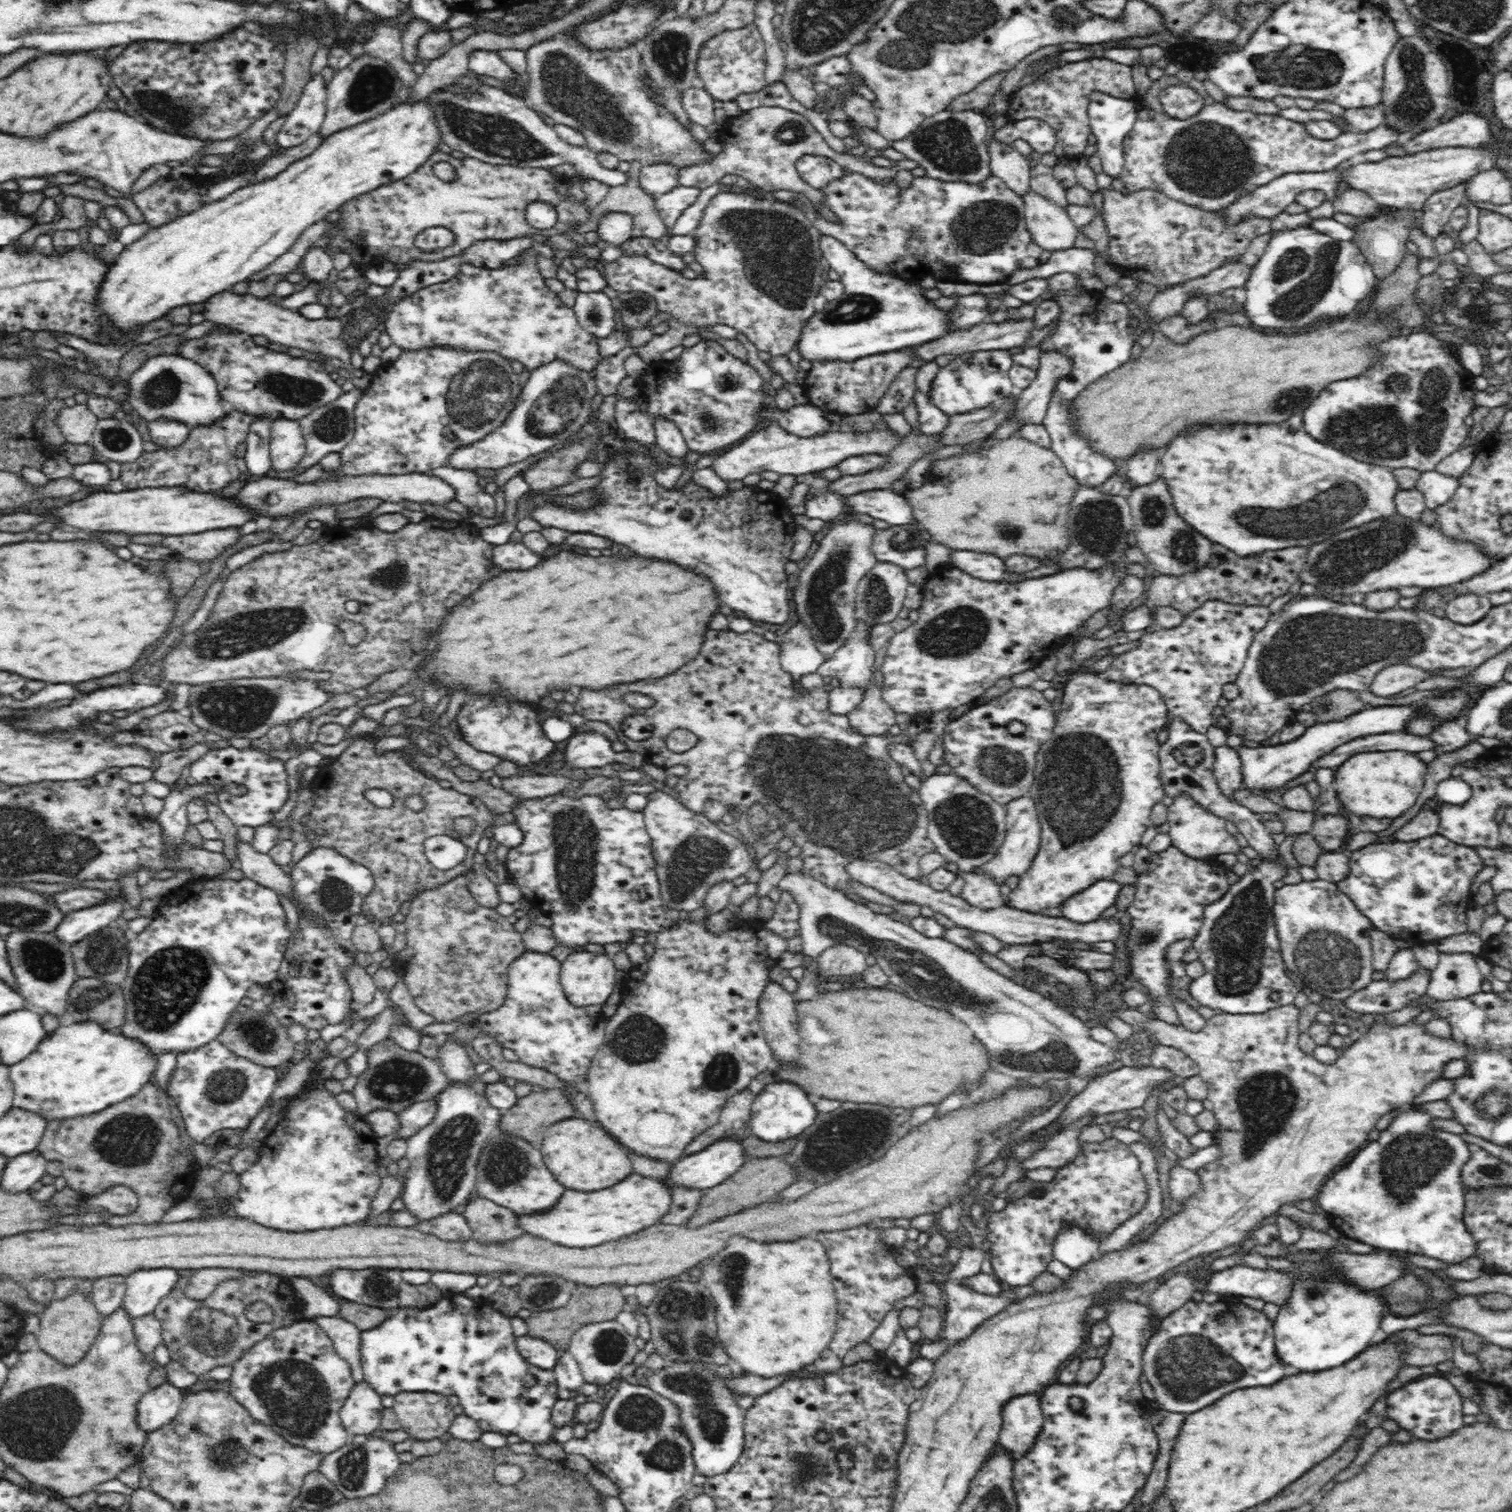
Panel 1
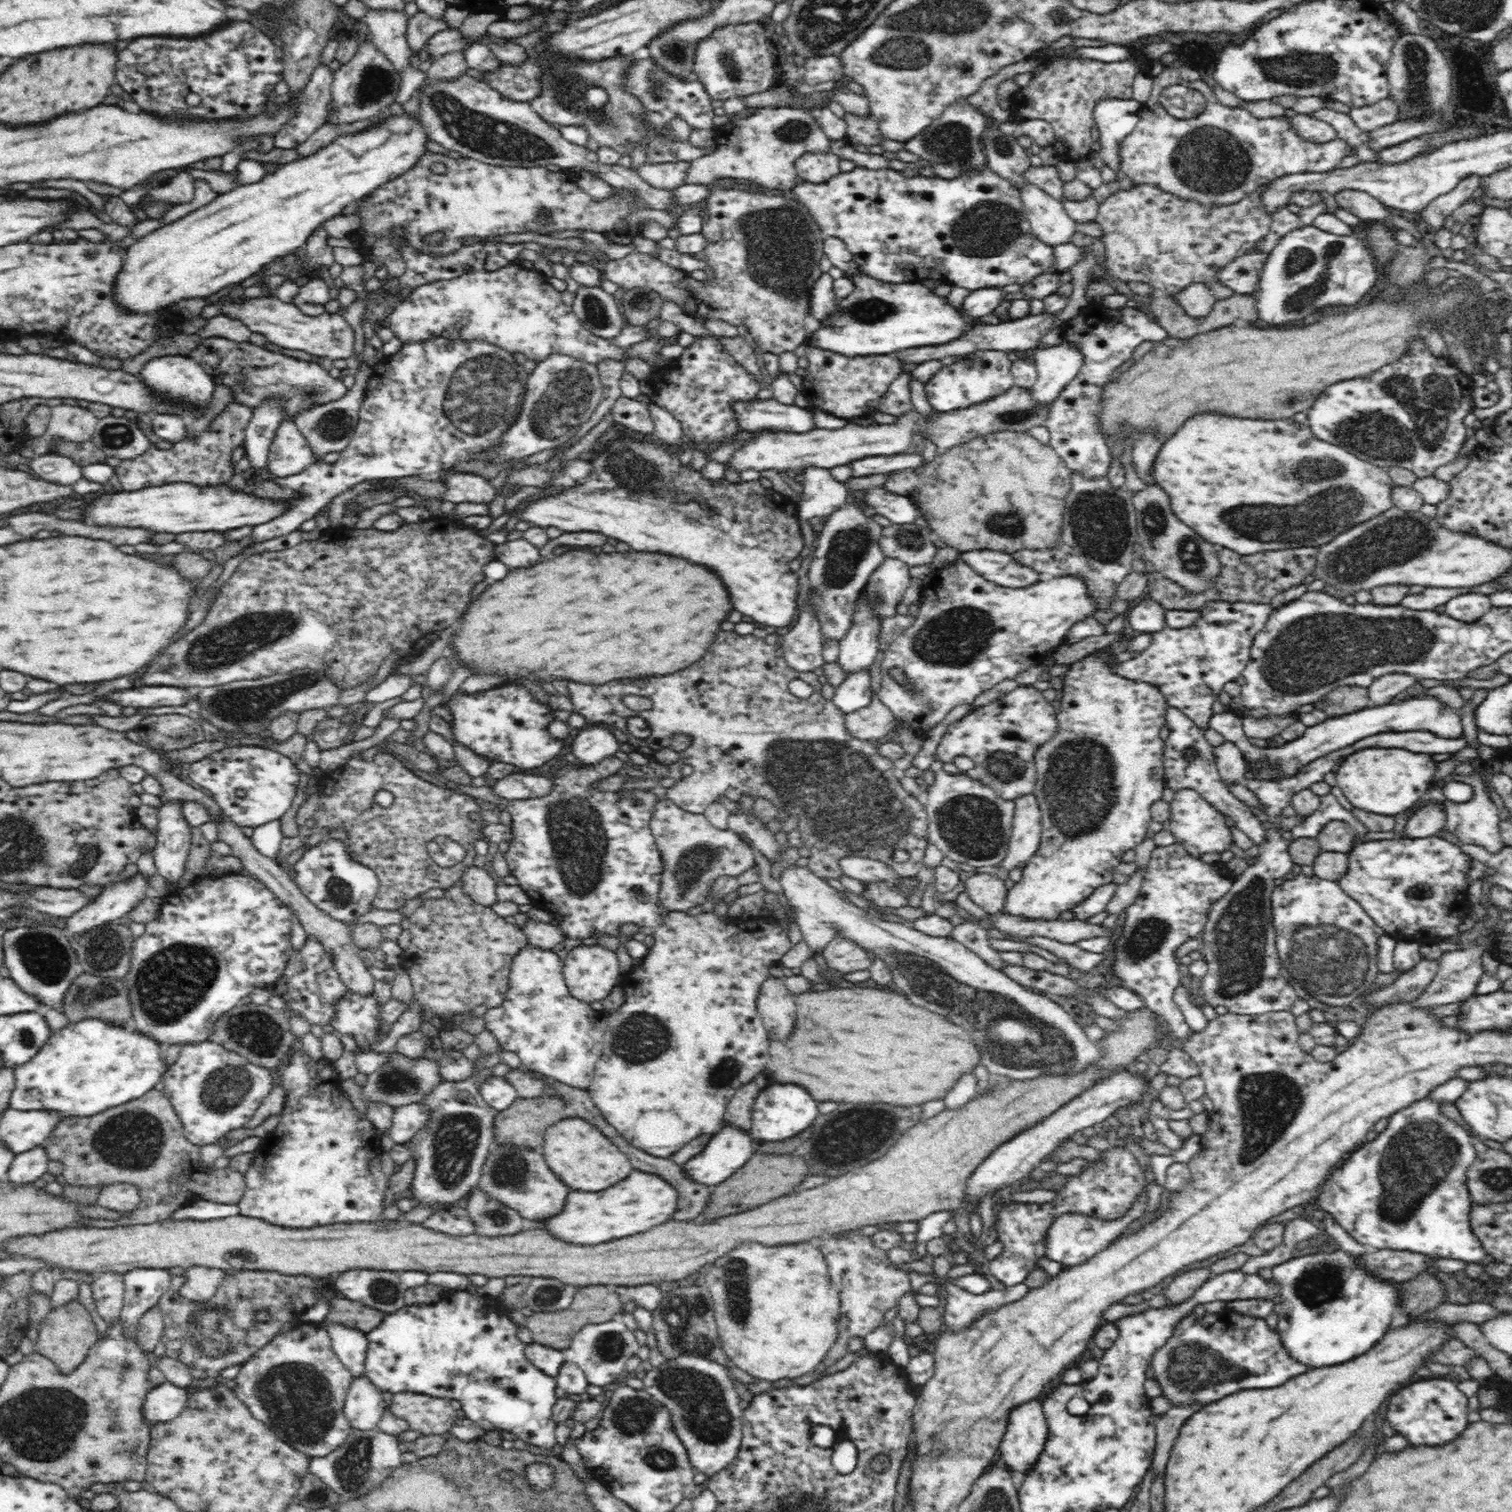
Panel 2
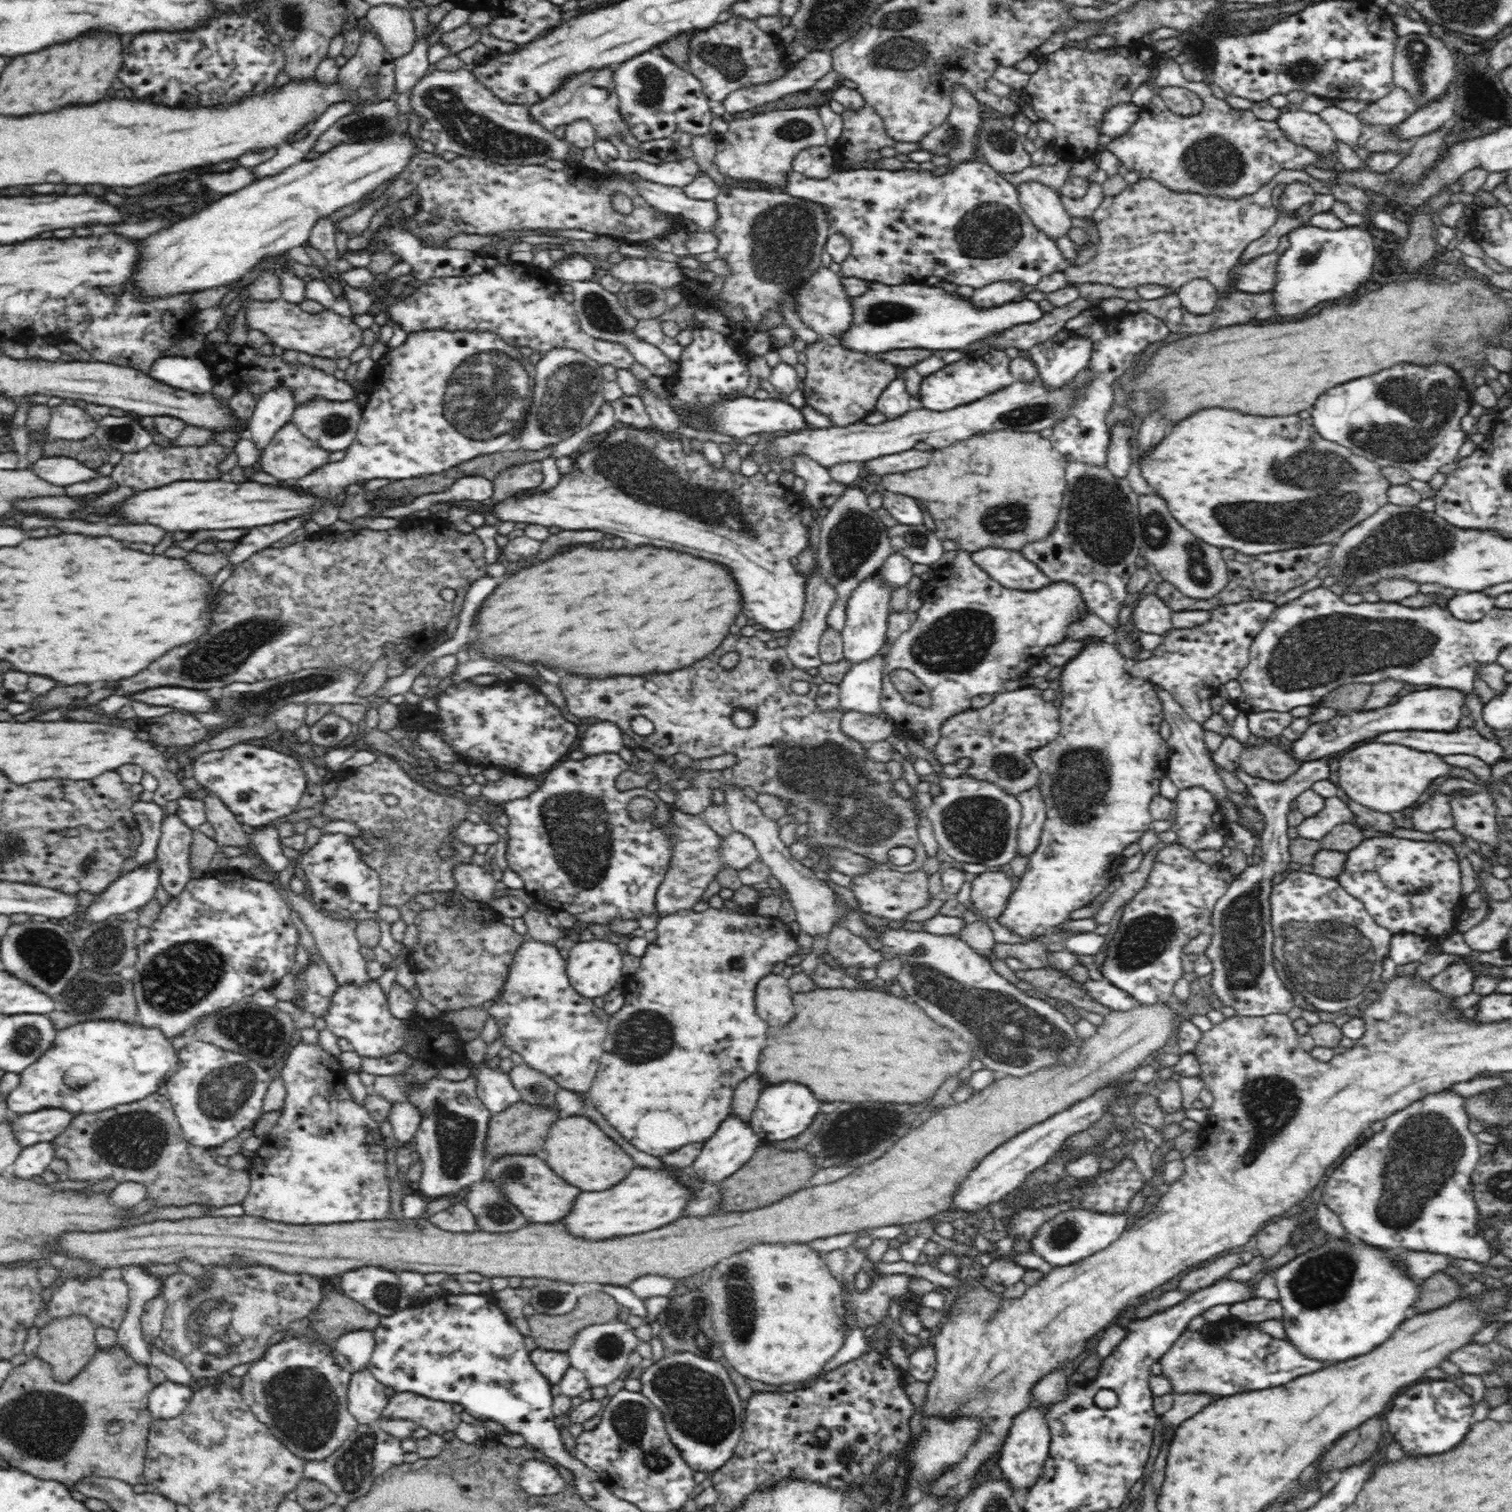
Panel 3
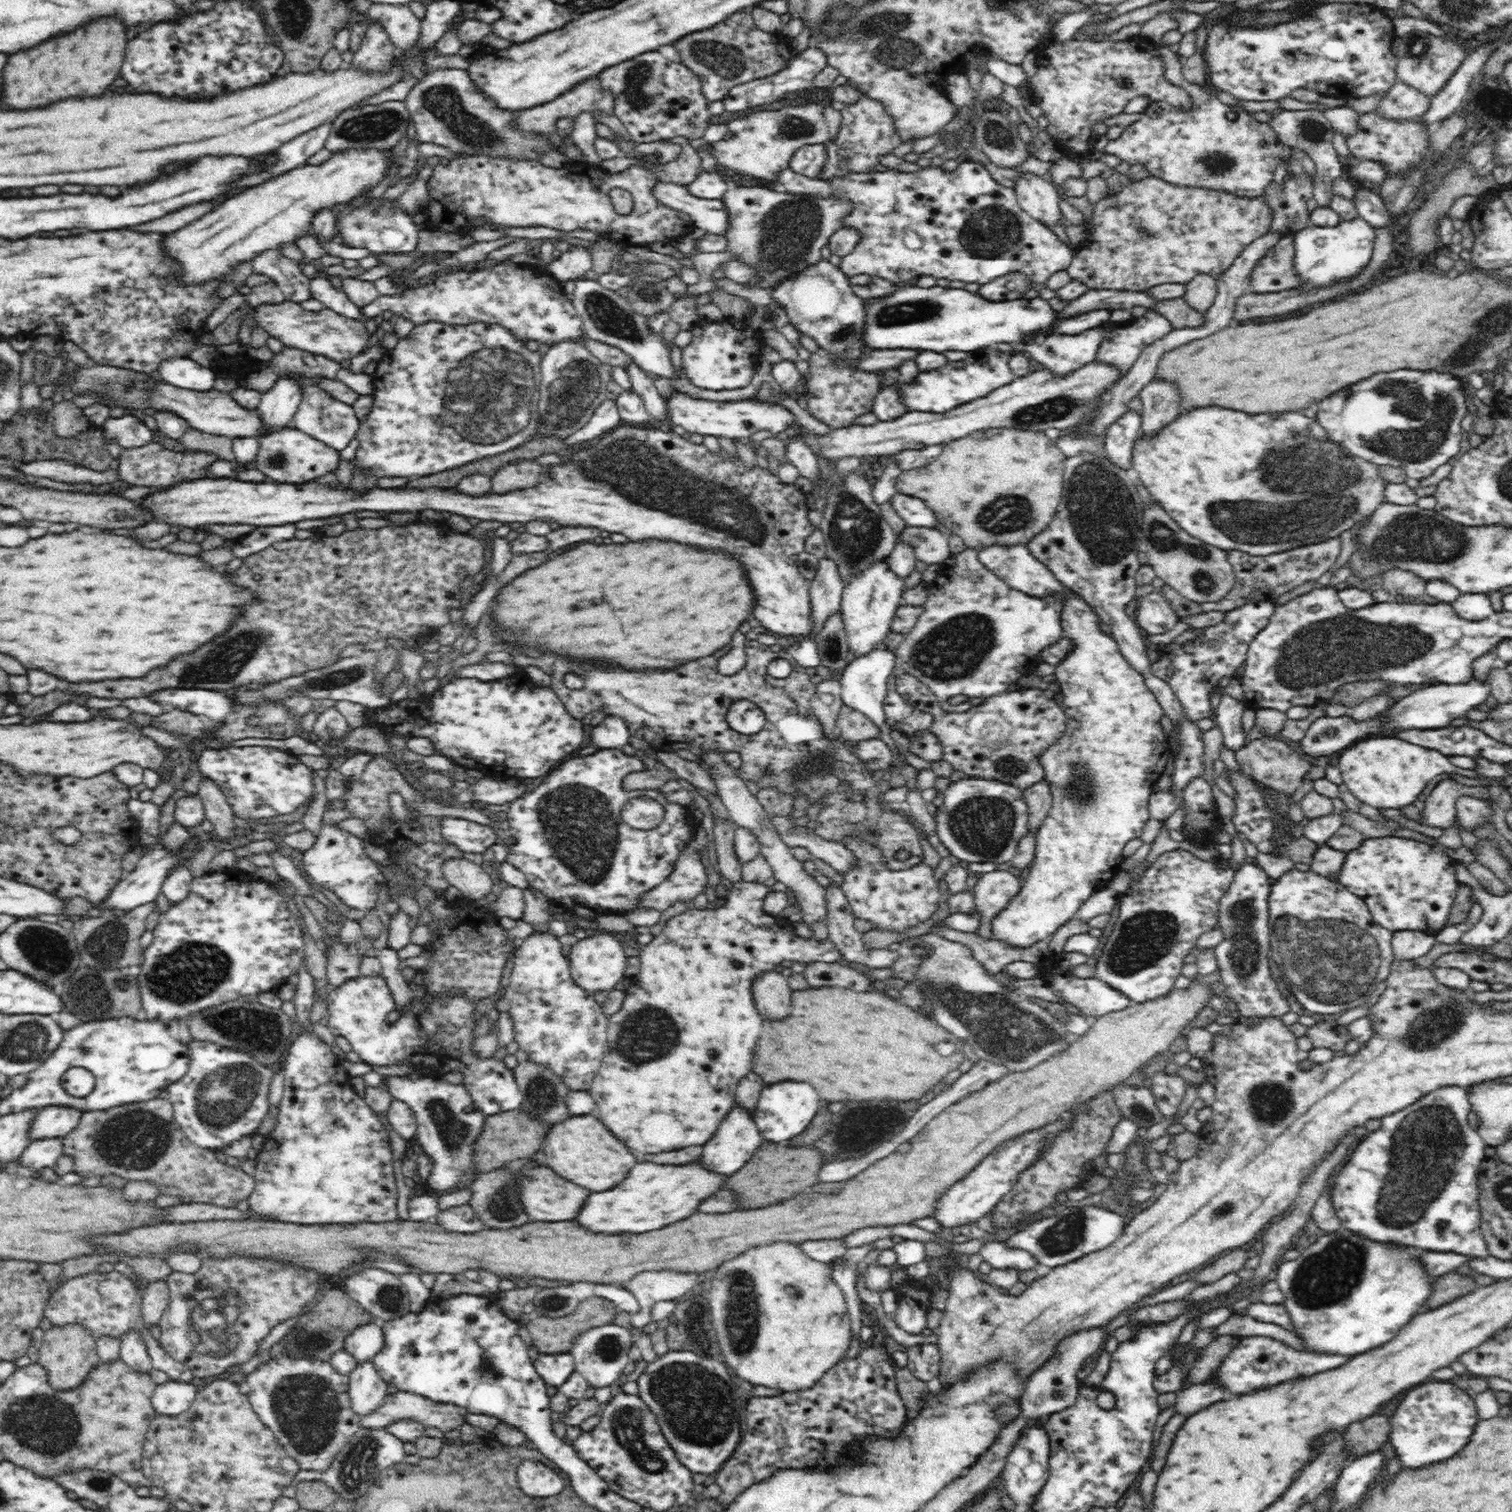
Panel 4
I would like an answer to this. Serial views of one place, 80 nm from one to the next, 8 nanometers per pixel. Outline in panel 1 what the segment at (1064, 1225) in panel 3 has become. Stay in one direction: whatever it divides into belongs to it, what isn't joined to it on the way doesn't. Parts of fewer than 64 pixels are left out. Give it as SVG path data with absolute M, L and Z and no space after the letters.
M1068 1227L1060 1232L1053 1248L1053 1257L1069 1266L1078 1269L1082 1265L1099 1258L1099 1242L1085 1234L1078 1227Z

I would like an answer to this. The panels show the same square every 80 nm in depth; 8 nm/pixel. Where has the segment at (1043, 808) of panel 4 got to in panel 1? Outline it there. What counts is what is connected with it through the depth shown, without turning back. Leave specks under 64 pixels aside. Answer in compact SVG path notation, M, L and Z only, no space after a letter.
M1028 796L1015 798L1005 805L1005 809L1006 836L1004 836L1004 842L996 850L994 858L980 866L982 873L986 873L986 876L990 877L994 883L1002 884L1005 884L1010 877L1020 878L1029 869L1041 845L1041 824L1038 820L1038 804L1033 801L1033 798Z

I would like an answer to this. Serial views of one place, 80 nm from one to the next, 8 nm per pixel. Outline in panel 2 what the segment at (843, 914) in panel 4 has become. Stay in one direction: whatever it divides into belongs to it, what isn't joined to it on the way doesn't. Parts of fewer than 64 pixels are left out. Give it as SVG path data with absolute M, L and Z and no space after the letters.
M835 936L821 953L826 965L839 974L870 969L868 951L845 936Z

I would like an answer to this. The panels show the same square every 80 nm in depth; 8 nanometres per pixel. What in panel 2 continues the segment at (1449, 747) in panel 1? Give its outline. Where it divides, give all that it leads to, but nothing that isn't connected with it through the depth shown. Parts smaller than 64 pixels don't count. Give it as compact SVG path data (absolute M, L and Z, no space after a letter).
M1428 696L1412 697L1400 704L1386 704L1386 706L1368 706L1360 712L1346 713L1339 717L1327 718L1320 724L1307 727L1304 734L1296 740L1284 743L1282 746L1256 747L1243 733L1242 719L1230 710L1213 714L1210 718L1209 728L1213 728L1224 736L1226 741L1234 743L1241 751L1246 764L1252 764L1253 778L1258 780L1279 781L1298 774L1300 769L1314 762L1319 757L1327 756L1336 750L1346 748L1346 744L1354 744L1366 736L1382 734L1383 732L1410 732L1410 730L1428 731L1446 739L1459 739L1463 737L1462 724L1458 717L1458 710L1438 702L1436 698Z

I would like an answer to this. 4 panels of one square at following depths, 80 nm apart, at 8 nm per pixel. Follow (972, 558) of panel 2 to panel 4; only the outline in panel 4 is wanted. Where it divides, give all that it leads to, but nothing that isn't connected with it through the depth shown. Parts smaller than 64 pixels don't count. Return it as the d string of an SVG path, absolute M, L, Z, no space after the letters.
M1025 544L990 546L980 550L977 558L1011 589L1031 597L1058 596L1064 636L1073 642L1073 649L1055 666L1054 673L1063 694L1061 709L1066 715L1065 732L1040 757L1044 780L1051 787L1052 806L1037 830L1034 860L1020 892L992 920L996 940L1028 948L1075 918L1079 907L1120 871L1124 847L1127 842L1140 838L1146 821L1150 819L1149 798L1156 790L1156 782L1165 770L1172 748L1160 725L1163 716L1161 704L1147 688L1142 675L1126 662L1113 637L1100 631L1099 617L1082 596L1074 594L1058 581L1046 565L1033 558Z

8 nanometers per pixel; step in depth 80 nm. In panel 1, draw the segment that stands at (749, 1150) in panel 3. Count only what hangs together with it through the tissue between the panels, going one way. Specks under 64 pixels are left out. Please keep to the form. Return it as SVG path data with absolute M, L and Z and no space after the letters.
M718 1140L698 1154L684 1155L668 1170L668 1186L706 1190L730 1178L744 1164L744 1146L736 1140Z

